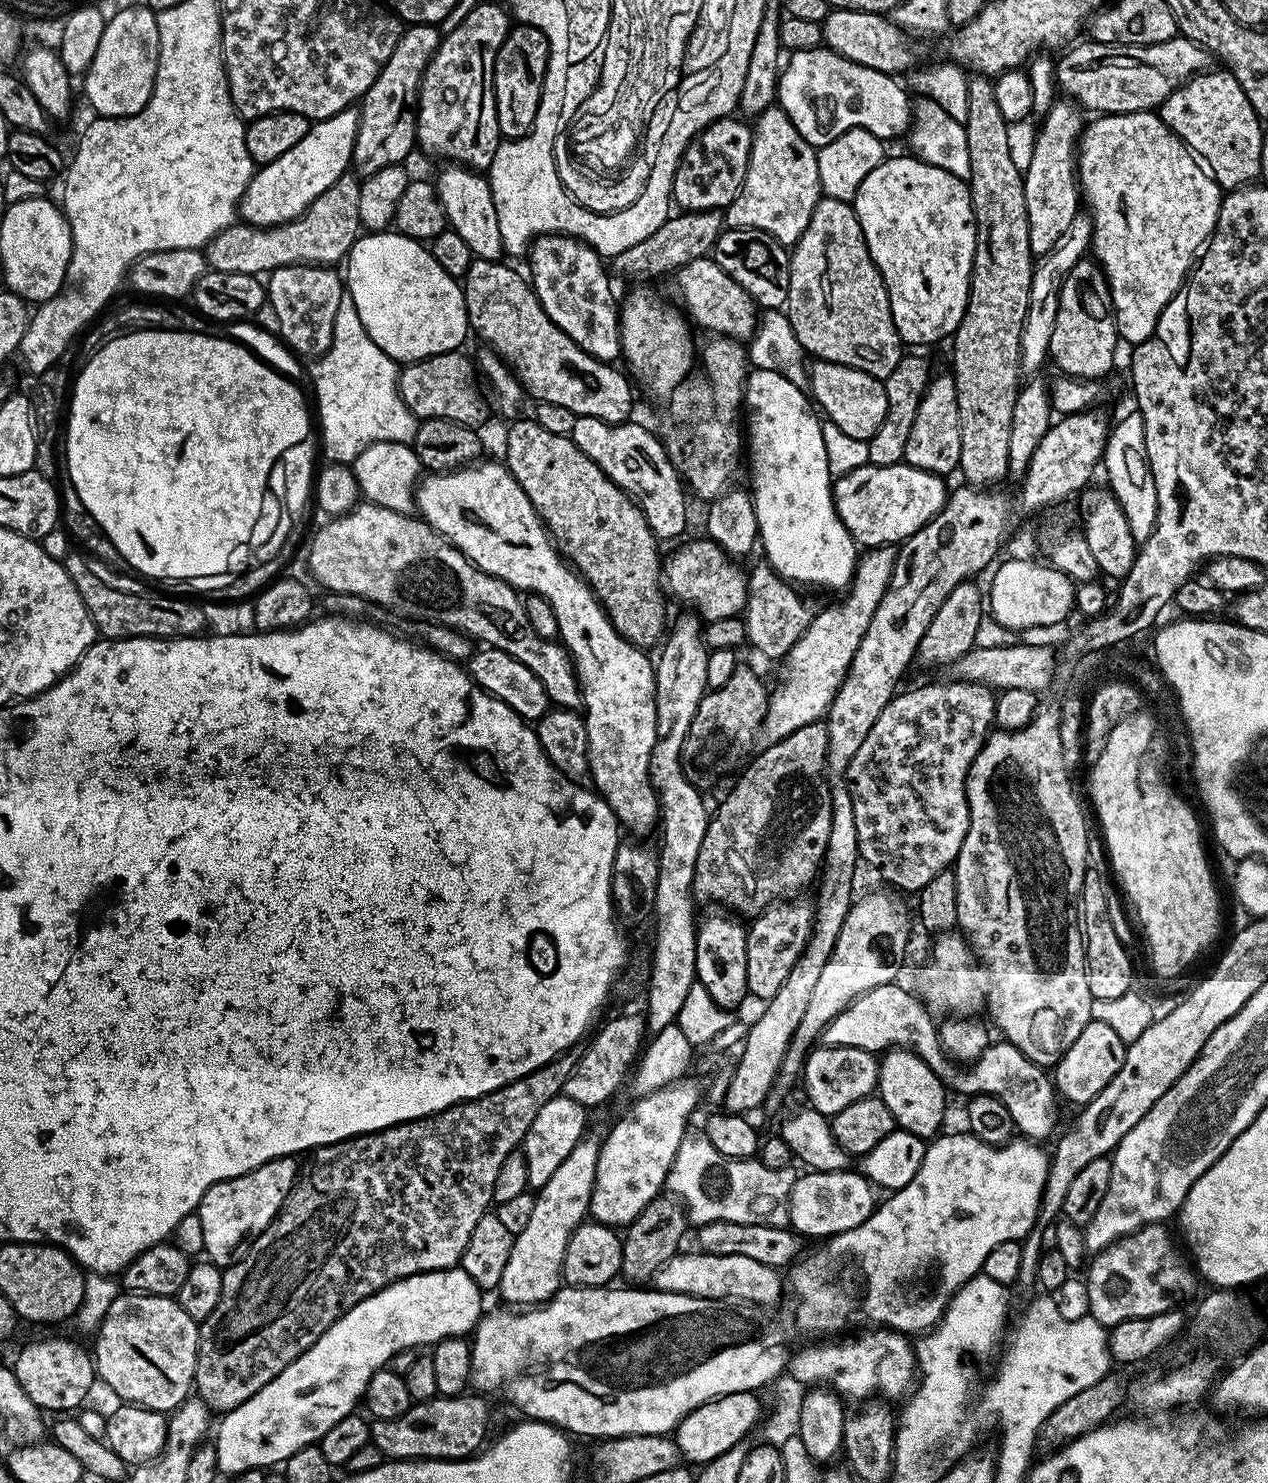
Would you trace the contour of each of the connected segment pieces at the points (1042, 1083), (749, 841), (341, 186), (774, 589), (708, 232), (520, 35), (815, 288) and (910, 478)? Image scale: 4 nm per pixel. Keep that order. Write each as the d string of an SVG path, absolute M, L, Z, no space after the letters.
M893 982L886 986L874 986L874 990L859 996L853 1004L846 1006L846 1010L842 1010L842 1014L838 1014L838 1018L834 1018L824 1027L822 1040L830 1048L861 1048L873 1054L883 1054L893 1048L903 1048L913 1052L922 1058L922 1062L926 1062L926 1066L930 1066L930 1070L934 1070L934 1074L938 1074L938 1078L943 1080L951 1091L953 1088L954 1091L961 1092L964 1098L997 1096L1002 1102L1002 1106L1006 1106L1006 1110L1010 1110L1010 1118L1015 1131L1021 1137L1033 1142L1044 1142L1044 1139L1056 1128L1056 1104L1058 1105L1058 1096L1054 1091L1054 1084L1049 1073L1047 1076L1044 1073L1047 1071L1041 1065L1030 1062L1030 1058L1026 1058L1026 1054L1022 1054L1022 1050L1018 1050L1018 1046L1007 1042L989 1043L988 1049L975 1062L957 1067L960 1069L955 1072L952 1069L953 1061L940 1045L938 1024L937 1021L932 1021L931 1015L933 1016L933 1013L926 1007L923 999L916 994L911 996L900 985L900 982Z
M820 722L804 726L768 751L765 764L753 776L746 777L721 802L717 812L715 809L711 813L706 838L702 838L702 850L698 850L698 866L692 882L692 895L697 901L717 900L725 904L720 906L747 918L759 916L777 902L799 897L803 893L800 891L817 877L830 842L834 788L828 785L830 753L827 727Z
M350 174L323 191L306 212L290 223L259 228L247 222L237 222L209 240L203 249L205 260L216 272L261 275L290 264L334 266L347 257L360 234L359 181Z
M767 562L759 563L748 572L748 601L742 613L744 635L747 643L752 643L762 655L779 661L787 657L794 642L802 638L814 612L808 609L807 602L796 593L799 591L789 581L783 580Z
M688 210L684 220L669 218L657 232L650 234L646 242L638 242L629 250L624 250L616 257L614 264L620 268L626 276L660 276L666 272L673 273L684 264L695 260L703 260L716 247L716 240L725 227L726 220L723 215L716 212L704 212L708 210Z
M516 26L509 31L492 74L492 87L496 94L496 117L501 133L517 138L532 131L538 114L540 92L543 90L544 72L550 63L550 45L542 30Z
M824 196L812 211L802 238L791 249L790 290L786 315L805 353L816 360L841 364L884 381L902 357L902 341L894 326L888 287L870 258L862 226L851 203Z
M869 462L862 464L861 468L850 469L845 476L837 475L835 477L832 497L846 530L857 545L863 546L865 549L896 546L908 540L919 528L926 526L926 522L930 522L930 518L937 516L948 501L950 488L944 485L945 477L936 476L926 470L918 470L903 462L894 465L874 465Z

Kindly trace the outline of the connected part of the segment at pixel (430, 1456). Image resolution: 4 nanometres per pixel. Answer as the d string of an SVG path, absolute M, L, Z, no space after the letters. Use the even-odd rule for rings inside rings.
M437 1395L432 1400L413 1403L402 1418L372 1420L371 1444L378 1446L389 1461L467 1460L485 1447L488 1436L488 1404L483 1395Z

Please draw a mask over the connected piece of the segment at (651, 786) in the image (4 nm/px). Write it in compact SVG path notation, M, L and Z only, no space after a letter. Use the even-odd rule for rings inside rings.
M492 460L482 463L469 463L467 467L458 468L455 472L425 475L416 490L416 508L419 515L476 568L481 568L486 574L506 582L521 593L536 592L546 598L546 602L550 602L554 618L558 618L559 643L568 649L572 665L576 667L590 756L594 761L594 768L596 764L598 774L596 782L600 786L599 795L608 803L616 816L617 824L625 833L644 832L651 824L653 827L660 818L660 798L654 783L658 718L654 698L656 669L653 661L645 649L635 648L629 640L622 638L622 634L618 634L618 630L614 630L591 586L556 551L548 529L540 521L530 498L526 498L526 490L522 490L522 486L518 486L518 482L510 474L507 464L495 464Z

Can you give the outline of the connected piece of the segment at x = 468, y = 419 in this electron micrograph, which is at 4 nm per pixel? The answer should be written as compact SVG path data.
M463 351L443 352L429 360L408 362L399 369L399 387L402 401L421 421L452 419L459 424L480 426L488 416L488 404L476 385L477 369L473 361L463 356Z

